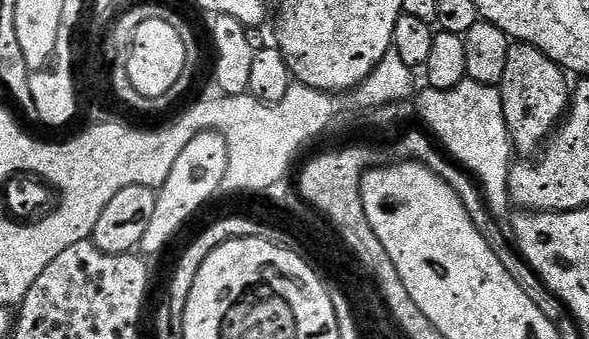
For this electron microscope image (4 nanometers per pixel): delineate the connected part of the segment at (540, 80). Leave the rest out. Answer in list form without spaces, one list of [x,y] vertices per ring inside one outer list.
[[[511,45],[508,68],[504,68],[500,89],[507,132],[513,149],[519,155],[533,155],[565,119],[572,105],[572,86],[571,83],[566,83],[566,78],[568,79],[567,71],[544,56],[544,52],[540,52],[535,46]]]

